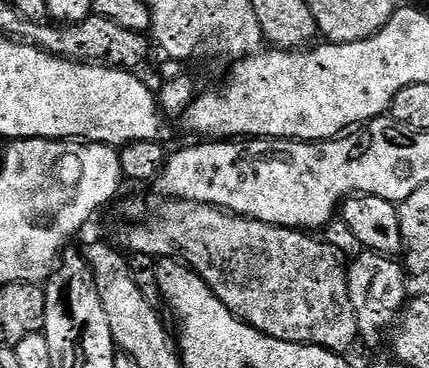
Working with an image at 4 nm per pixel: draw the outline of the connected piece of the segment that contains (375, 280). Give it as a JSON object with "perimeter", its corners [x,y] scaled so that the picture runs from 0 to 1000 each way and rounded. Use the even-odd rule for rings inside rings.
{"perimeter":[[[848,682],[811,712],[814,810],[818,834],[828,834],[832,902],[839,924],[860,938],[888,927],[888,905],[904,908],[923,886],[946,826],[944,753],[946,734],[932,707],[895,698],[881,688]],[[907,894],[907,897],[904,897]]]}

